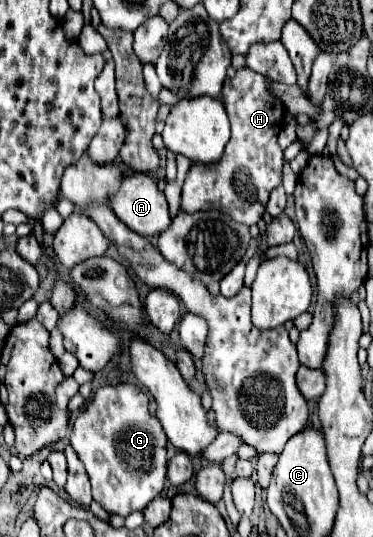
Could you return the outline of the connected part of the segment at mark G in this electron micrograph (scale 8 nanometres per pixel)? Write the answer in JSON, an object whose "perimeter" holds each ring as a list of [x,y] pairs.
{"perimeter":[[[104,385],[72,423],[70,445],[90,477],[94,501],[114,515],[142,511],[166,483],[168,439],[160,421],[150,415],[148,403],[146,393],[136,385]]]}

